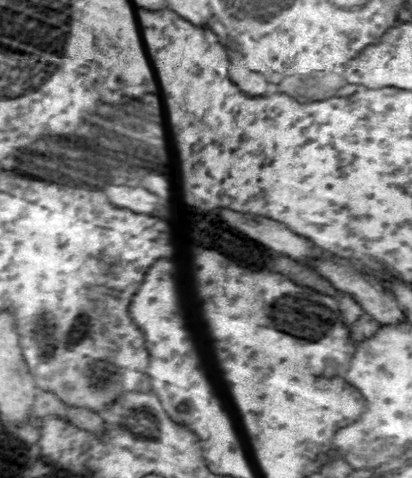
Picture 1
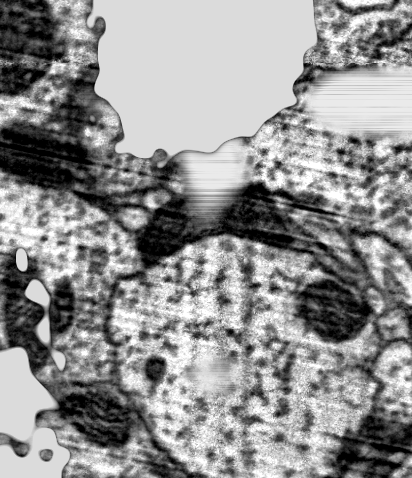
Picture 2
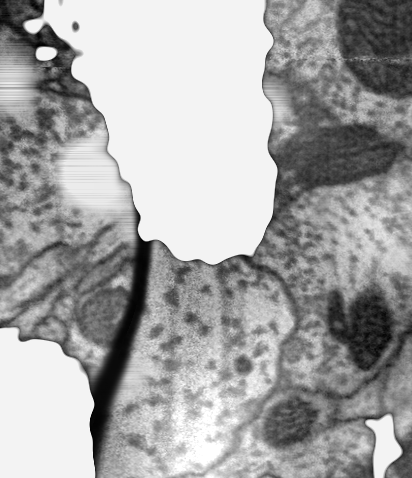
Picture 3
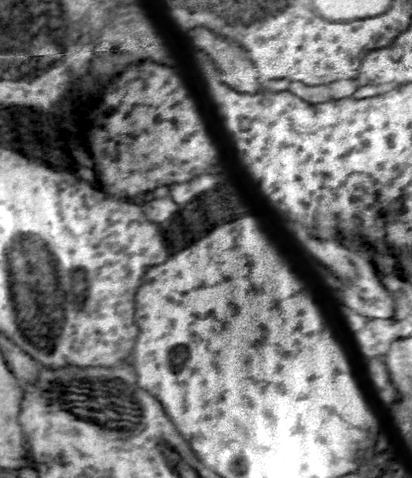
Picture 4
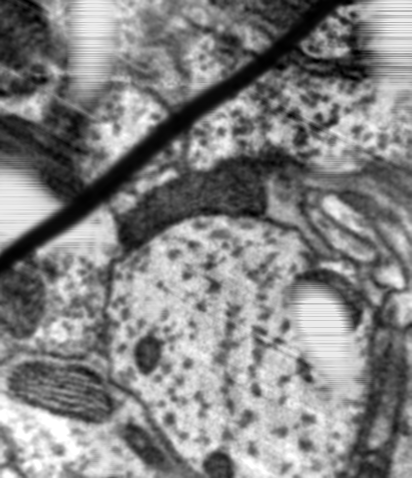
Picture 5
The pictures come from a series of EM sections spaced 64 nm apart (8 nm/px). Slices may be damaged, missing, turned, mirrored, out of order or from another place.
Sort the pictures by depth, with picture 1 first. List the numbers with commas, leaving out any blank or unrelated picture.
1, 3, 2, 4, 5

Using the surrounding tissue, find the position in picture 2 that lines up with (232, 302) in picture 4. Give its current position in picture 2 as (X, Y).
(205, 316)

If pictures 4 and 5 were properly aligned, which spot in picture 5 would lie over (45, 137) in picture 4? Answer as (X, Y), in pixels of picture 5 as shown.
(45, 167)

